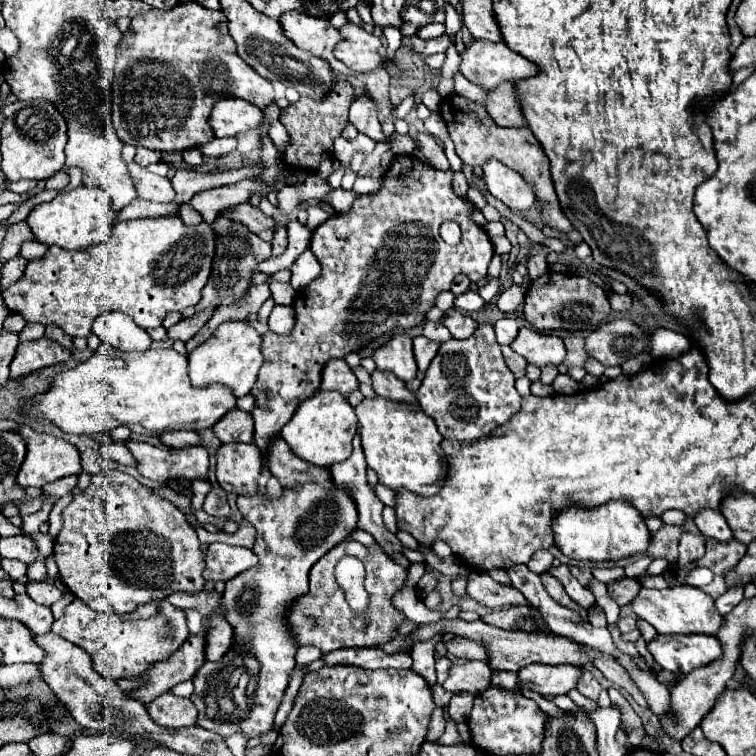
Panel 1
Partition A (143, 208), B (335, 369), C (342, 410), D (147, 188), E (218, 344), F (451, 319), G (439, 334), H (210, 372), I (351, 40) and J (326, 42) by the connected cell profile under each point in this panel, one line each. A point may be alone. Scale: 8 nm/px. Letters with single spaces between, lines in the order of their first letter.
A
B
C
D
E H
F
G
I
J

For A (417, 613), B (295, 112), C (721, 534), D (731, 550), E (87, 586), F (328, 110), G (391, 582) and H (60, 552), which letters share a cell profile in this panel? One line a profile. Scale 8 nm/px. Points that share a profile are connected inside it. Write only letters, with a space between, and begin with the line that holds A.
A
B F
C
D
E H
G

